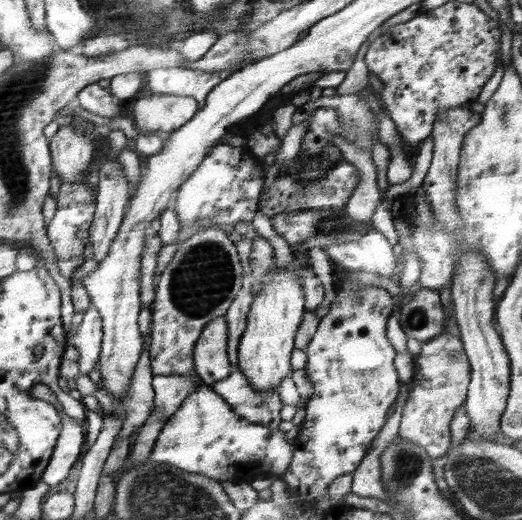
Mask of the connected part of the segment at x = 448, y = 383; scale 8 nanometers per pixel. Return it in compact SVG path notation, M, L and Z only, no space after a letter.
M449 332L422 342L421 352L415 355L414 379L418 381L405 400L399 425L399 436L427 449L430 457L440 458L451 447L450 424L456 410L468 399L472 379L472 363L463 349L463 341Z

